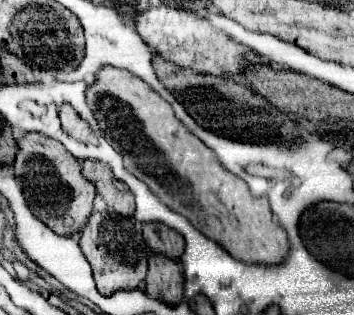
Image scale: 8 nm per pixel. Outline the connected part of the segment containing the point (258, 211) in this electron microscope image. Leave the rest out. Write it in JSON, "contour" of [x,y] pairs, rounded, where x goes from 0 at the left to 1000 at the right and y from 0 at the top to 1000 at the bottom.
{"contour":[[[294,210],[282,216],[271,260],[243,286],[243,324],[277,381],[282,425],[350,495],[350,527],[390,571],[424,590],[424,603],[492,673],[525,686],[548,724],[559,724],[576,749],[610,762],[633,781],[661,819],[684,832],[734,832],[734,838],[785,838],[814,806],[814,762],[802,724],[785,705],[768,705],[768,673],[757,635],[746,622],[712,622],[701,584],[644,546],[605,483],[554,438],[486,356],[486,337],[452,311],[446,292],[418,279],[407,254],[373,241],[373,229],[350,229],[345,216]]]}

